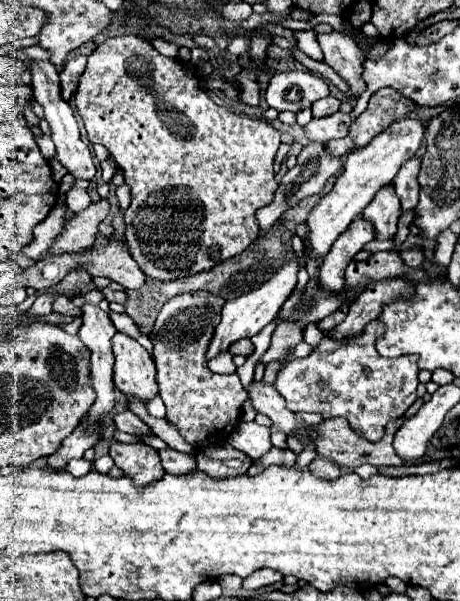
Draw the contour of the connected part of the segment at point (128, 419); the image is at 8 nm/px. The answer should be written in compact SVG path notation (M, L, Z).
M129 408L123 410L123 412L119 412L119 414L115 414L113 424L115 424L117 430L129 432L129 434L135 434L135 436L139 436L139 434L149 434L149 432L151 432L149 426L147 426L139 416L135 416Z

